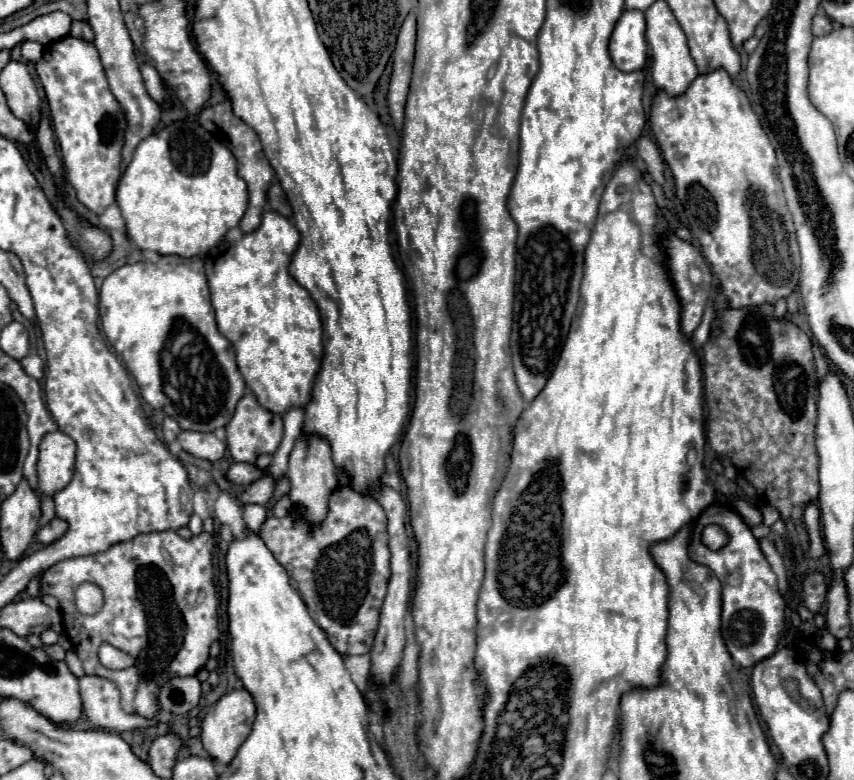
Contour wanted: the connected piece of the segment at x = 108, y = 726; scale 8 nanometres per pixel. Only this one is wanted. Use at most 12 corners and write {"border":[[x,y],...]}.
{"border":[[100,676],[80,678],[84,716],[104,730],[158,726],[128,714],[120,690]]}

